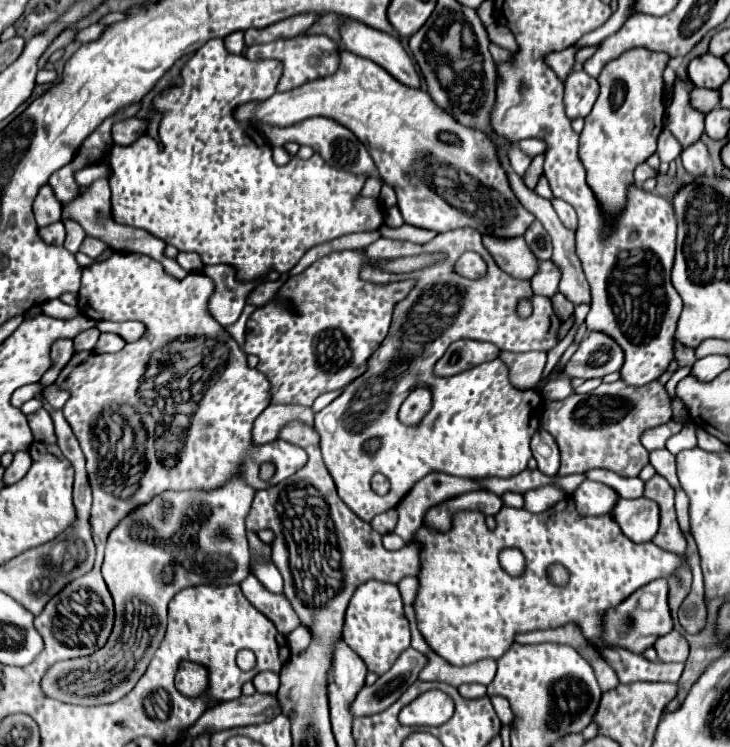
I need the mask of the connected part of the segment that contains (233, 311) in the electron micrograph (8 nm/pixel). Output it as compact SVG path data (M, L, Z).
M219 264L219 266L203 266L201 274L209 276L215 284L215 292L209 298L209 314L221 324L229 326L239 320L245 300L249 292L259 284L259 282L239 282L235 278L235 270L231 266Z

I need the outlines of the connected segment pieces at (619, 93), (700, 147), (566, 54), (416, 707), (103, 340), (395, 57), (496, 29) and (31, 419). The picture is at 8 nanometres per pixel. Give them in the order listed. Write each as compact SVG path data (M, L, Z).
M633 48L623 52L617 60L611 60L605 64L605 68L599 74L599 86L601 94L591 110L591 114L585 118L585 128L579 138L579 158L587 172L587 184L601 202L603 208L603 220L607 226L613 226L619 218L619 212L627 206L627 190L635 184L633 170L643 164L651 154L657 150L657 138L663 130L663 118L665 118L665 102L663 102L663 70L669 62L669 56L663 52L651 52L645 48Z
M701 140L695 142L693 146L685 148L681 152L681 160L683 160L683 166L689 174L693 174L693 176L705 176L707 174L709 156L707 156L707 148Z
M571 46L567 50L561 50L561 52L553 52L545 58L545 62L553 68L553 72L565 82L565 76L569 76L569 72L573 70L573 64L575 64L575 54L577 54L579 46Z
M429 690L423 696L417 696L415 702L405 706L405 724L407 726L441 726L453 714L453 700L445 692Z
M101 334L99 342L93 348L93 352L109 354L109 352L119 352L123 346L125 346L125 340L121 340L121 336L117 336L117 334Z
M347 20L341 26L341 48L367 58L385 68L397 82L409 88L421 88L421 78L413 60L397 38L381 30L369 28L357 20Z
M491 24L491 26L487 26L487 32L489 32L489 40L495 42L497 46L501 46L509 52L517 50L517 42L513 40L513 34L511 34L509 28L499 26L499 24Z
M39 408L37 412L29 414L27 416L27 422L29 422L29 428L33 432L33 438L37 442L47 442L47 444L55 444L55 432L53 432L53 422L49 418L49 414Z

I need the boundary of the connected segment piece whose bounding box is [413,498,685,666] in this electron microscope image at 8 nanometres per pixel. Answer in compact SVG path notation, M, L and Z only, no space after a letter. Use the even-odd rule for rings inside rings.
M571 498L561 500L541 514L505 506L497 514L497 528L493 532L487 528L485 516L475 510L455 512L451 524L451 530L445 534L423 524L415 532L413 542L417 542L421 548L421 572L417 574L419 588L415 600L417 628L431 650L455 666L467 666L483 658L501 658L503 652L513 644L515 634L559 628L567 622L577 622L587 640L591 644L599 644L603 638L603 616L607 608L615 608L617 604L621 604L621 600L629 598L633 590L639 590L641 586L657 578L669 578L685 560L685 556L663 552L653 542L633 544L629 538L625 538L625 534L609 514L579 516ZM507 546L521 548L525 556L525 570L521 576L509 576L499 564L497 556L501 548ZM551 564L569 566L571 576L565 586L549 582L547 568Z

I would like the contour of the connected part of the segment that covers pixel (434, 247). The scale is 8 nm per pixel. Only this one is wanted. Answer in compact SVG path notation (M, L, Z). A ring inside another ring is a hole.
M471 228L437 234L429 244L423 246L399 240L377 240L363 252L363 280L389 284L401 278L415 278L417 286L401 304L395 306L389 336L371 356L367 372L345 386L337 400L315 414L315 430L320 436L323 460L336 484L339 498L361 520L371 522L373 516L395 508L415 486L415 482L431 472L445 472L473 480L511 478L523 472L531 458L529 442L533 432L529 432L529 422L531 416L537 416L539 428L539 418L543 412L541 394L537 390L513 388L507 368L499 358L446 378L435 376L433 366L449 344L461 338L491 342L499 350L509 352L551 350L559 342L557 332L561 326L551 308L551 300L545 296L535 296L531 282L515 280L513 276L501 272L491 254L485 250L481 234L473 232ZM467 250L481 254L481 258L487 262L487 274L483 278L469 280L453 272L453 264ZM435 252L443 252L445 258L409 274L391 274L377 266L381 260ZM523 298L529 298L533 306L533 312L527 318L517 314L517 304ZM417 386L431 390L433 404L421 424L405 426L399 422L397 412L407 394ZM507 386L513 388L513 402L511 392L505 392L509 394L507 400L503 398L503 390ZM371 438L379 438L381 446L375 452L365 452L363 444ZM377 472L391 480L391 492L387 496L379 496L371 490L371 476Z

